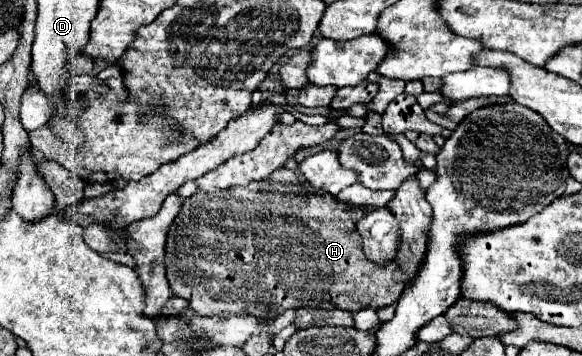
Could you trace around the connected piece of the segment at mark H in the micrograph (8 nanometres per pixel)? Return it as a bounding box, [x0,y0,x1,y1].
[167,168,401,318]

